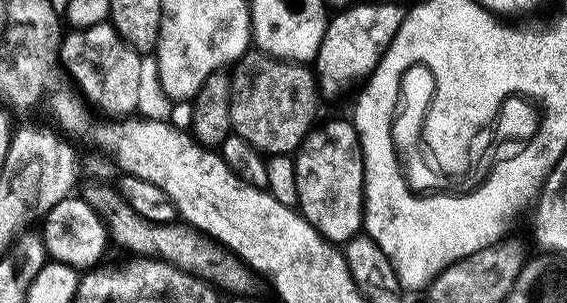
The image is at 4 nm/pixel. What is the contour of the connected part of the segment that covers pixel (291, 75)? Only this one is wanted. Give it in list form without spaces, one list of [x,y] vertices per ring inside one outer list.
[[[248,51],[235,62],[230,70],[231,102],[229,119],[234,136],[245,139],[264,155],[272,153],[294,154],[316,124],[315,112],[319,109],[321,94],[314,72],[306,64],[294,61],[278,61],[268,53]]]

